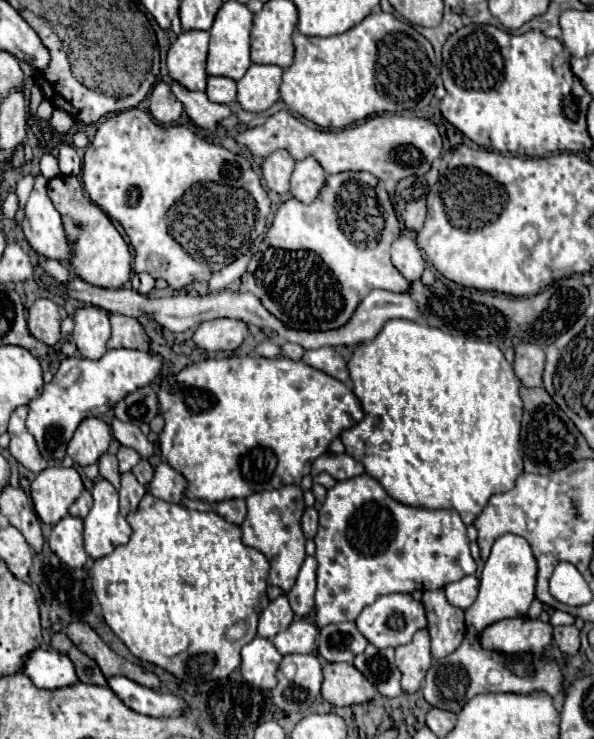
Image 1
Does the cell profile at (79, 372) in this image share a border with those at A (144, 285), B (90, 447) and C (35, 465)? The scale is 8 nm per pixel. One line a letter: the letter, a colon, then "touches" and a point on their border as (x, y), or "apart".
A: apart
B: touches (77, 427)
C: touches (33, 437)

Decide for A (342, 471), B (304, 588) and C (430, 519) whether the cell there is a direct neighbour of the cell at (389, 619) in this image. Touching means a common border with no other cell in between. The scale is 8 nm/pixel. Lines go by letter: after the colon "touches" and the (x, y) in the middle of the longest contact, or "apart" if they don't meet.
A: apart
B: apart
C: touches (377, 598)

